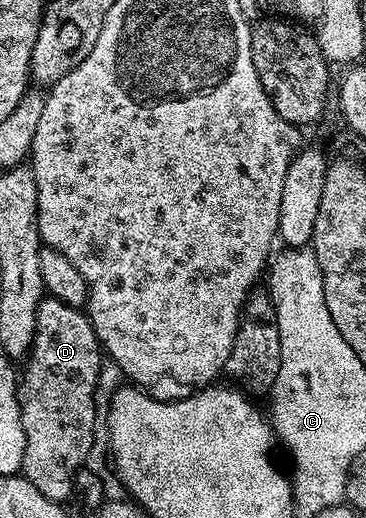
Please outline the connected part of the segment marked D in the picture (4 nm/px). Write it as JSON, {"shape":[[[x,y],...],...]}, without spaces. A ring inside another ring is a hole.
{"shape":[[[47,295],[40,302],[36,314],[34,345],[25,357],[26,369],[21,369],[18,385],[18,405],[22,411],[22,425],[26,441],[21,475],[26,477],[44,498],[66,502],[74,490],[74,476],[89,461],[96,443],[94,437],[94,395],[100,392],[98,375],[102,373],[104,353],[98,335],[90,324],[90,317],[83,309],[73,308]]]}

